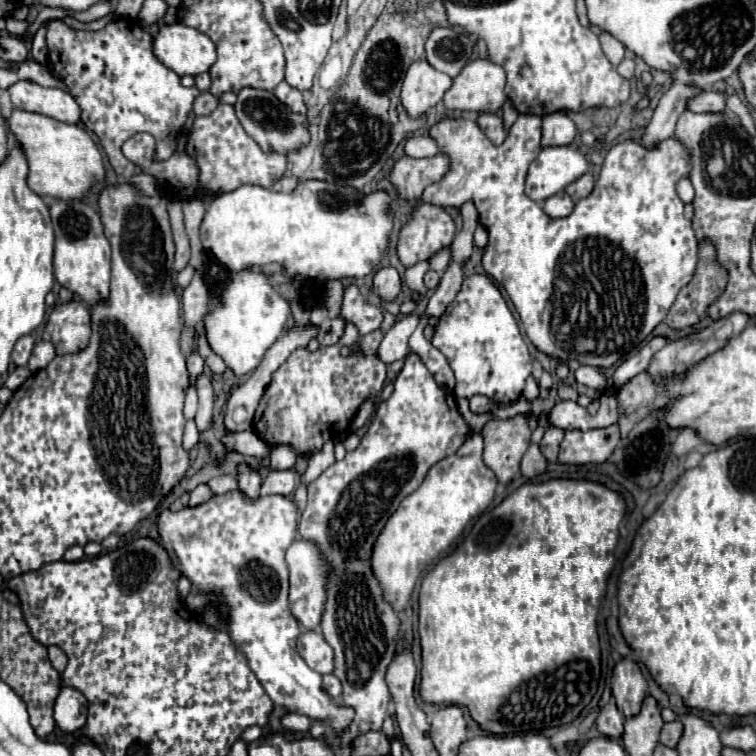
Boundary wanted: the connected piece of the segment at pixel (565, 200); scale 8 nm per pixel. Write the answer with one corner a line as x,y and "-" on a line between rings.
557,192
555,196
547,198
543,204
543,210
551,218
565,218
573,212
573,208
575,208
575,202
565,192

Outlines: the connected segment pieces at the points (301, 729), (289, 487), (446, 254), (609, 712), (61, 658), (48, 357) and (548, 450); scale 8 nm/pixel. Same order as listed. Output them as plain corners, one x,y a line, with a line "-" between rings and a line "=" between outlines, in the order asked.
287,714
283,718
283,726
295,734
305,734
311,728
311,720
307,716
301,716
301,714
=
273,470
261,484
261,494
281,494
291,496
297,488
295,470
=
451,246
441,248
441,250
439,250
431,260
429,260
429,268
431,268
431,270
435,270
435,272
439,272
439,274
443,274
443,272
445,272
445,268
447,268
449,258
451,258
=
607,704
607,706
601,710
599,718
597,718
597,730
599,730
603,736
611,738
611,740
621,738
621,734
623,734
623,724
625,724
625,718
623,718
623,714
617,710
615,704
=
55,646
49,648
49,660
51,660
51,666
57,672
63,672
65,666
67,666
67,654
61,648
55,648
=
39,340
31,352
31,360
27,362
27,368
31,372
37,372
41,368
45,368
51,360
55,358
55,348
51,342
45,342
45,340
=
549,426
549,428
545,430
545,436
541,438
539,448
541,448
543,456
545,456
549,462
557,462
557,452
559,452
561,440
563,440
563,430
561,430
561,428

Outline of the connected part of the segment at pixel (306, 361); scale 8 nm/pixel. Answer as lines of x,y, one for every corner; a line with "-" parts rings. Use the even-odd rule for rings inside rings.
349,322
345,326
345,334
339,338
337,344
319,348
317,352
309,352
307,348
297,348
287,358
287,362
279,366
279,370
273,374
271,384
263,392
263,398
255,412
255,424
253,424
255,432
271,446
289,444
299,454
307,454
307,456
321,450
321,446
325,442
339,438
339,434
343,436
349,430
349,424
351,424
355,412
367,400
367,396
375,396
377,392
381,392
381,388
385,384
387,370
385,370
385,364
377,358
377,346
381,340
383,340
381,330
369,332
367,336
359,336
355,324
-
343,346
357,346
357,350
353,350
351,356
341,356

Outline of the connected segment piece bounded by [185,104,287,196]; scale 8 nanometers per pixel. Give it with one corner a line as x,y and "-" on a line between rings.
219,104
209,116
195,118
185,150
199,166
199,190
207,188
207,192
215,196
231,192
243,184
271,188
285,174
287,166
287,158
283,154
261,152
257,142
239,124
235,110
229,104

